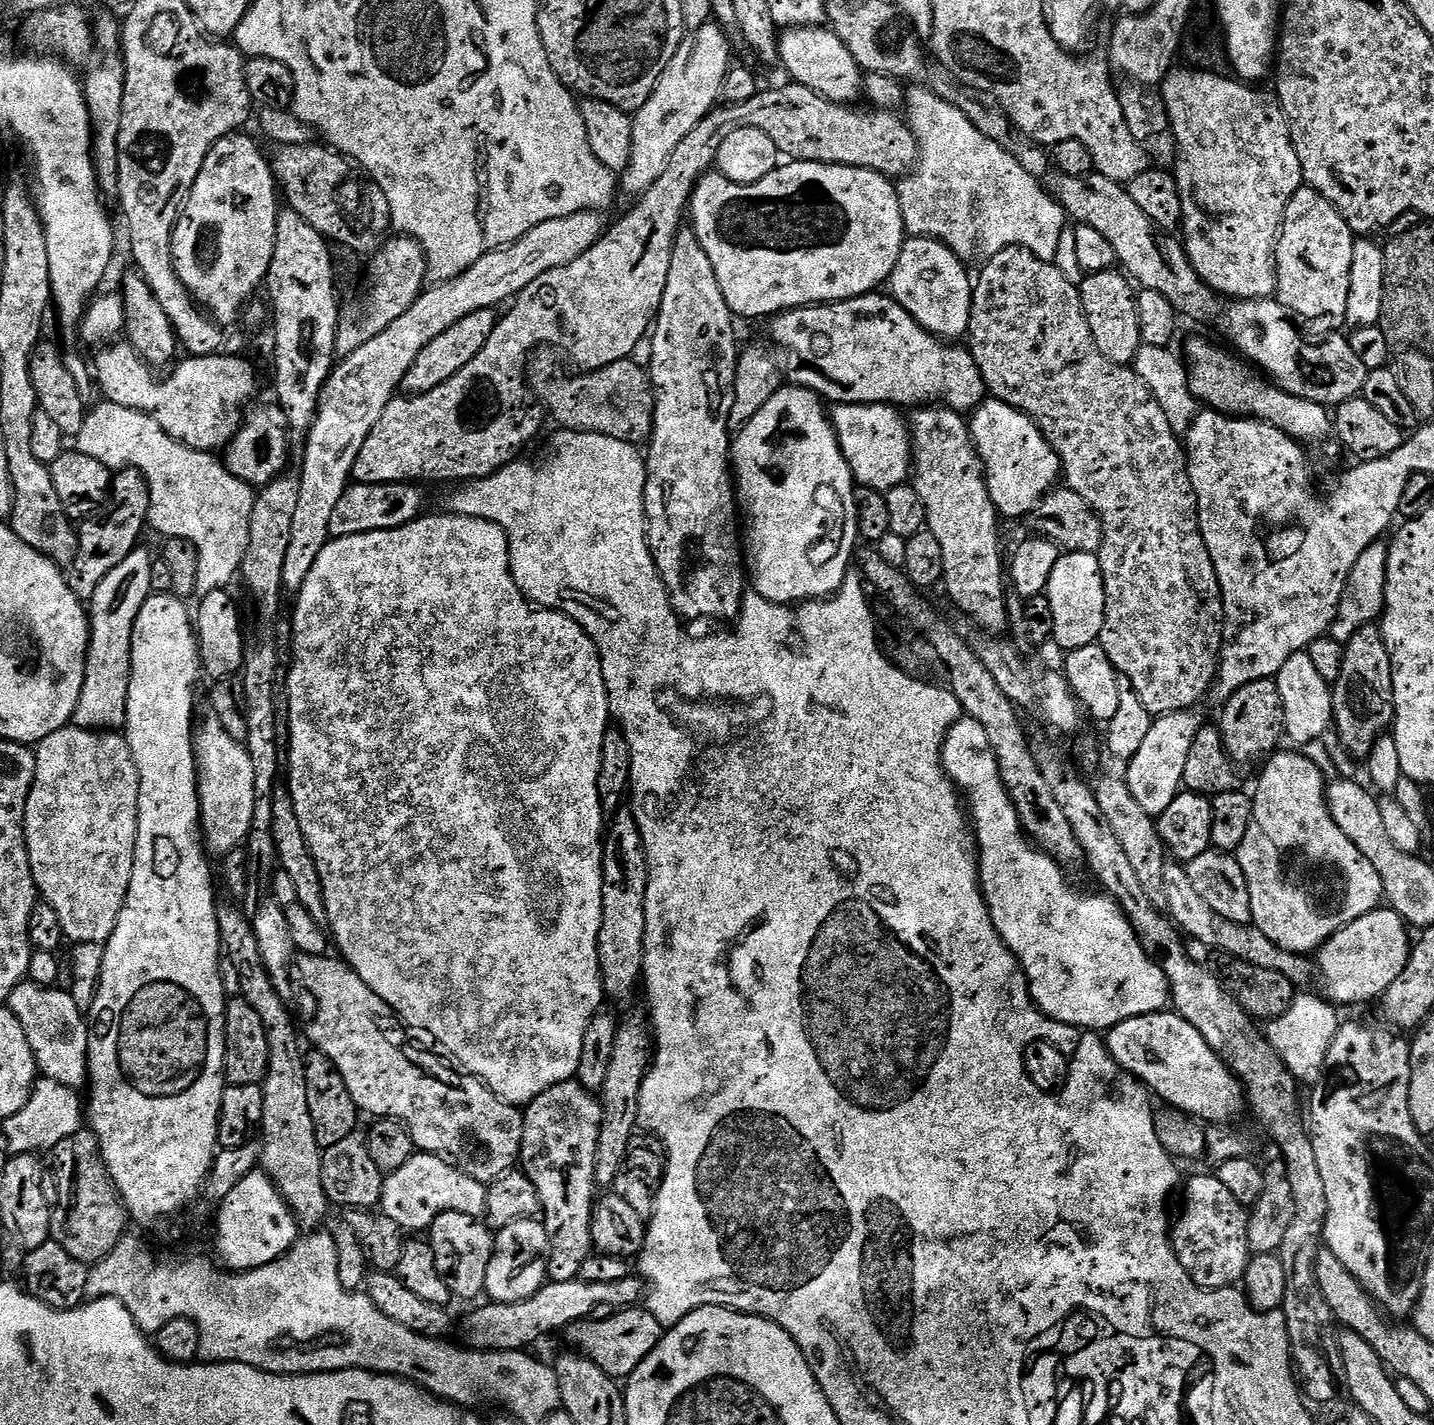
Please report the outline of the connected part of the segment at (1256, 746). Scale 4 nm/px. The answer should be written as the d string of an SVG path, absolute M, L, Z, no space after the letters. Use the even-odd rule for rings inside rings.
M1275 679L1255 680L1242 686L1229 700L1223 701L1221 708L1224 709L1221 710L1218 721L1220 737L1226 754L1232 759L1233 764L1243 766L1243 764L1252 764L1255 760L1263 761L1281 747L1280 739L1283 741L1286 736L1284 707L1282 694Z

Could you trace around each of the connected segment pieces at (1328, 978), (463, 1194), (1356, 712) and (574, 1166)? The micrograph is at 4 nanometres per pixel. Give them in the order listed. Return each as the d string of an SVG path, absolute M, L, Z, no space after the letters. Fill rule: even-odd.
M1387 906L1376 908L1370 914L1350 922L1320 945L1315 953L1314 968L1318 980L1320 976L1319 991L1337 1006L1379 1001L1406 966L1410 951L1408 932L1409 925Z
M420 1152L411 1156L406 1166L398 1166L398 1170L385 1175L378 1208L381 1213L393 1219L402 1230L420 1234L432 1227L438 1214L457 1212L477 1218L483 1217L487 1197L488 1189L485 1185L479 1184L441 1156Z
M1379 627L1358 630L1344 645L1342 674L1332 688L1332 723L1341 746L1357 762L1367 761L1378 738L1391 729L1396 718L1392 663Z
M573 1078L558 1086L550 1086L550 1090L538 1094L538 1098L534 1098L523 1109L524 1125L518 1164L524 1175L530 1178L530 1182L534 1182L534 1190L538 1190L540 1195L542 1223L550 1237L547 1254L549 1281L570 1282L577 1279L582 1270L582 1262L586 1262L594 1252L592 1246L594 1195L592 1196L592 1191L597 1191L598 1188L594 1158L604 1109L601 1101L597 1097L595 1100L578 1081L579 1079Z

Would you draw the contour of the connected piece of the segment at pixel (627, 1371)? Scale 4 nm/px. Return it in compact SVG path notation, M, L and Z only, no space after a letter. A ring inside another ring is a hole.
M637 1306L613 1311L612 1316L605 1320L581 1320L580 1323L568 1327L566 1336L573 1349L579 1350L587 1360L597 1364L608 1376L627 1378L651 1354L654 1346L658 1346L665 1331L665 1325L660 1324L643 1307Z

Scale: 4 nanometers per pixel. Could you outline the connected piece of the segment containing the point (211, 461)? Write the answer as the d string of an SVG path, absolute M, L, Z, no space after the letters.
M100 402L95 405L96 409L92 408L87 413L85 420L82 422L81 432L74 437L75 451L86 454L90 458L102 462L102 466L113 470L121 468L137 468L144 479L147 480L149 488L152 489L153 497L164 499L164 504L154 502L148 507L148 524L156 530L160 530L164 538L171 538L174 540L185 540L194 546L194 550L198 550L198 586L197 593L201 597L210 594L211 591L218 591L220 589L227 589L232 579L237 579L240 567L242 566L242 558L246 554L246 546L250 542L250 514L254 510L254 502L256 501L257 489L251 484L242 482L242 478L234 478L234 474L230 474L230 470L211 452L199 452L193 448L187 448L185 444L180 444L174 438L170 438L170 434L166 434L166 430L162 430L162 426L158 426L158 422L154 422L152 416L147 416L144 412L140 412L137 408L127 408L118 404L109 402Z

